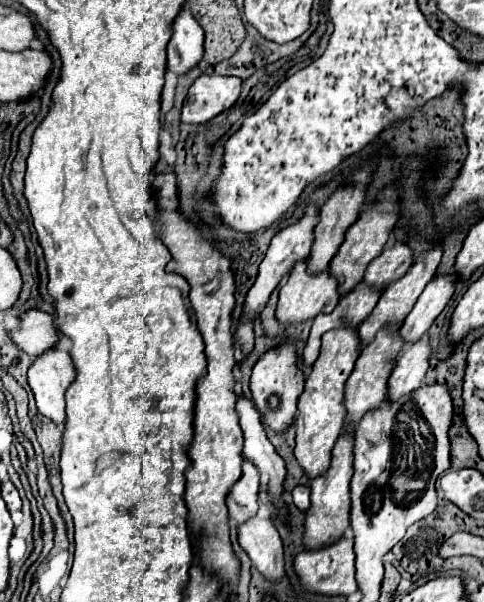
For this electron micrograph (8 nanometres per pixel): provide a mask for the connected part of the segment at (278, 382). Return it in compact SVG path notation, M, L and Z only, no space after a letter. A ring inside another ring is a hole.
M293 342L281 344L261 354L257 364L253 366L251 394L257 410L263 414L269 428L273 428L275 432L283 432L293 422L297 412L297 400L303 392L303 386L305 386L305 376L297 366L297 348Z

